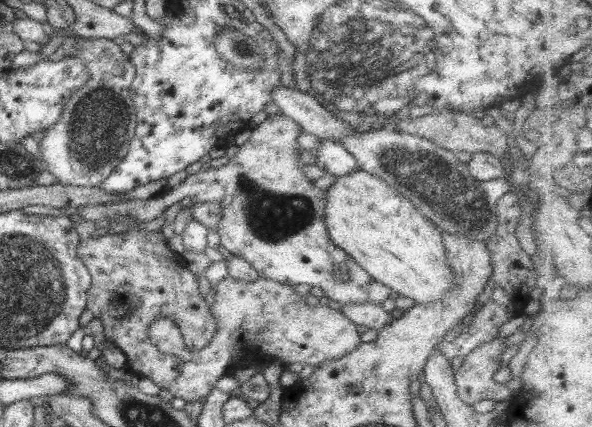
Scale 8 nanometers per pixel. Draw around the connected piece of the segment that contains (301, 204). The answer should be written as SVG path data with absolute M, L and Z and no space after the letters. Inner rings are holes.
M280 112L268 117L252 129L251 138L239 146L239 151L231 159L215 163L207 170L201 169L195 174L188 175L183 183L174 189L164 191L153 199L143 199L134 196L125 202L124 206L118 203L86 205L79 208L77 214L88 221L103 219L105 217L120 217L128 215L135 219L147 222L157 218L175 203L181 203L183 198L192 198L193 203L218 202L221 207L221 220L217 225L217 232L221 237L221 246L225 247L231 255L243 258L263 279L275 280L293 288L306 284L310 287L323 289L324 296L337 301L343 307L363 303L382 305L391 296L391 288L374 280L363 268L359 267L347 253L331 243L324 220L324 200L326 193L313 186L303 174L305 164L298 157L297 137L303 133L302 128L291 118ZM335 269L347 273L347 280L337 280Z

